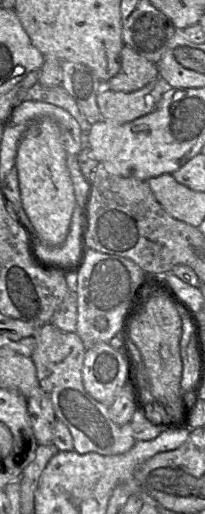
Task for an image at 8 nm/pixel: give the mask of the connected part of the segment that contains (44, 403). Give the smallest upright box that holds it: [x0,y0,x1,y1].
[27,387,57,445]

